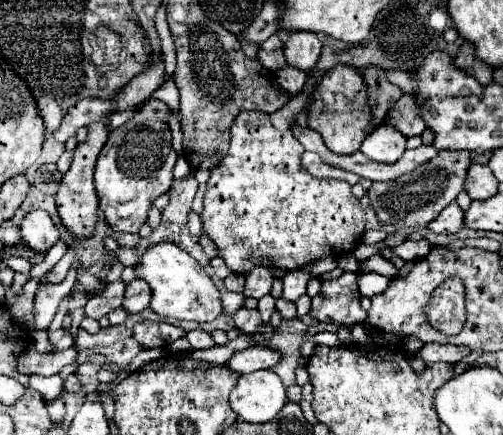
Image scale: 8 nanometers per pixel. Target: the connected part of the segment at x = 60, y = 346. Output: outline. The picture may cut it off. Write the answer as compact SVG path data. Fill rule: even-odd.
M54 331L48 335L48 339L50 339L54 351L64 351L64 349L74 345L74 337L70 333L64 333L64 331Z

